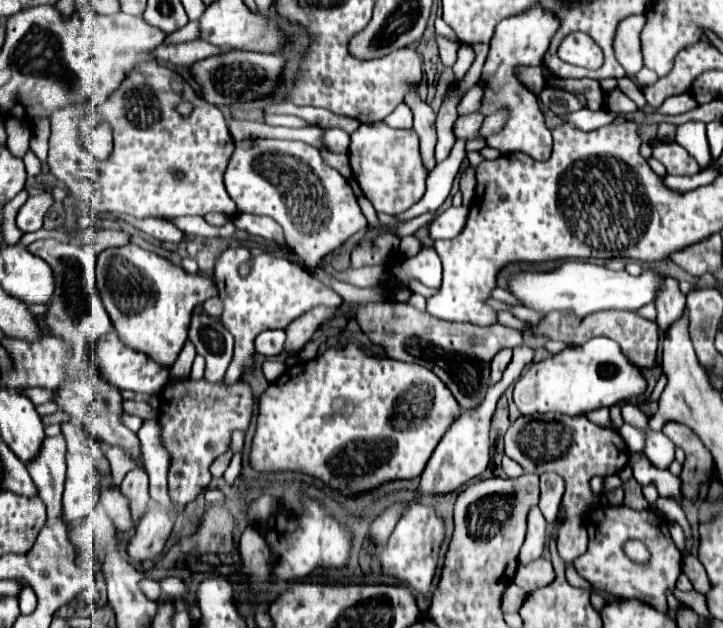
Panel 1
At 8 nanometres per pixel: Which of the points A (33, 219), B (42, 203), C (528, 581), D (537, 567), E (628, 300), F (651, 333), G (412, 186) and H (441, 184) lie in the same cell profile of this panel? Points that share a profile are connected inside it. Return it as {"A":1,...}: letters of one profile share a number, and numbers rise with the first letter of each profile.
{"A":1,"B":1,"C":2,"D":2,"E":3,"F":4,"G":5,"H":6}

